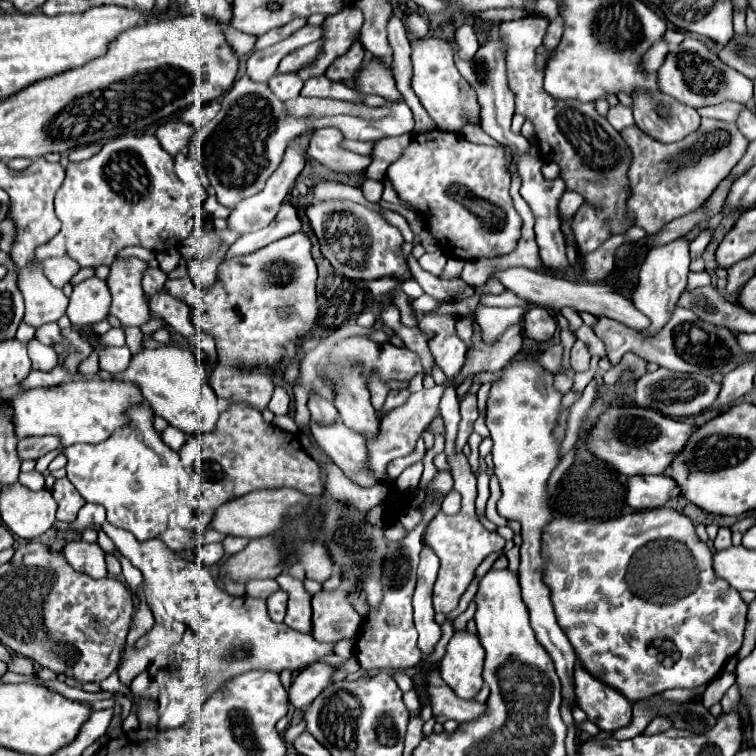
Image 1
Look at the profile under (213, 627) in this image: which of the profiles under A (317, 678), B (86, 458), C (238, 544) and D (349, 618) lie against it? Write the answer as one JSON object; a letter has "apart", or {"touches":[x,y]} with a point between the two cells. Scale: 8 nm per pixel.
{"A":{"touches":[306,666]},"B":{"touches":[130,532]},"C":"apart","D":{"touches":[321,641]}}

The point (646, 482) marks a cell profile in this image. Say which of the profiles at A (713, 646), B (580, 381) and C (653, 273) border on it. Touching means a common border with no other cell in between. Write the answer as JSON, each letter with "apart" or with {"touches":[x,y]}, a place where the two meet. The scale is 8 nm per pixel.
{"A":{"touches":[648,509]},"B":"apart","C":"apart"}

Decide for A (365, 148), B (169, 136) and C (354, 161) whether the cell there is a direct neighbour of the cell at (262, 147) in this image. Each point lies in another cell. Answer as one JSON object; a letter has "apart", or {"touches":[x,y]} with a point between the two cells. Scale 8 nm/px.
{"A":{"touches":[360,140]},"B":{"touches":[191,135]},"C":{"touches":[330,127]}}

